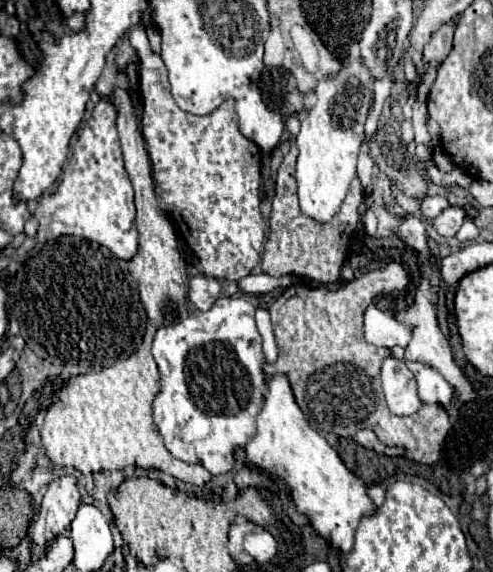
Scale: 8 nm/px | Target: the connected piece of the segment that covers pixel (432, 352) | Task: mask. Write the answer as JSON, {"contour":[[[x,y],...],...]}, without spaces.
{"contour":[[[423,264],[423,278],[419,282],[419,286],[415,288],[415,296],[413,296],[413,302],[409,306],[397,306],[397,304],[391,304],[389,306],[389,312],[395,314],[395,318],[407,326],[413,326],[413,338],[411,342],[407,344],[405,348],[405,360],[411,360],[411,362],[421,362],[421,364],[427,364],[431,368],[435,368],[447,382],[449,386],[455,390],[457,398],[467,404],[471,400],[477,398],[477,390],[471,386],[469,378],[463,374],[463,370],[457,366],[457,362],[453,360],[453,354],[449,350],[449,342],[447,338],[443,336],[443,332],[439,330],[439,324],[437,324],[437,314],[435,314],[435,306],[433,306],[433,300],[431,300],[431,284],[429,284],[429,276],[431,276],[431,266],[429,264]]]}

